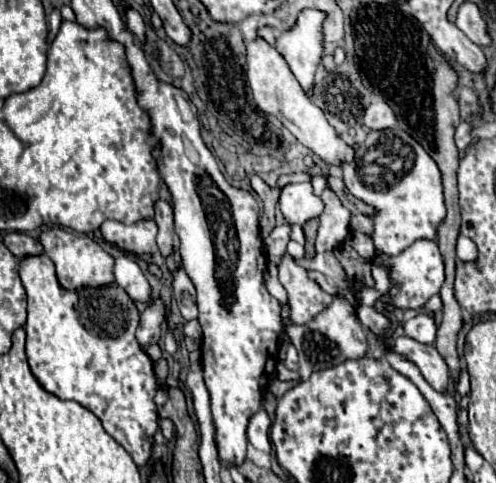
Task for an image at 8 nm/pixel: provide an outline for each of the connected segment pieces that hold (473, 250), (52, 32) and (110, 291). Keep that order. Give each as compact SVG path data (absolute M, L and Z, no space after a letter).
M459 236L459 240L457 240L457 258L461 262L473 262L473 258L477 258L477 246L471 238Z
M58 9L53 10L53 12L48 17L48 36L47 36L47 43L51 44L54 38L56 37L60 25L62 22L62 16Z
M39 254L33 258L21 258L19 276L27 290L27 358L31 372L39 384L61 400L75 400L91 410L101 422L105 432L115 438L133 458L137 466L145 466L151 460L153 436L159 430L157 406L153 396L157 392L157 378L153 360L141 350L135 330L139 326L139 310L129 294L117 284L105 284L97 288L65 290L61 288L55 266L49 256Z

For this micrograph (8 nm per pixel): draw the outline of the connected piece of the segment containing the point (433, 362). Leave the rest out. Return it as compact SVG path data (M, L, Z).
M399 336L393 340L391 348L399 354L405 354L409 360L413 360L419 366L425 380L435 390L439 390L439 392L447 390L449 370L445 366L445 360L441 358L441 354L437 352L437 348L433 344L421 344L409 336Z

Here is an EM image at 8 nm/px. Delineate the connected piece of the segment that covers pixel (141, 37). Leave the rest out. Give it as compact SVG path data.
M127 10L127 30L135 34L137 42L145 42L145 24L135 10Z

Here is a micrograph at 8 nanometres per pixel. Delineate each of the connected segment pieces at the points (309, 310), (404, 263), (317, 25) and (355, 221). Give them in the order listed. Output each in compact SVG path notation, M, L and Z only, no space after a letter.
M285 256L279 264L279 282L289 294L291 320L295 324L311 322L321 310L329 306L329 298L333 298L315 280L311 280L307 270L297 266L291 256Z
M417 240L407 250L403 250L395 258L381 258L381 262L391 264L391 278L393 288L389 290L389 298L399 308L419 308L423 306L433 294L439 292L443 284L443 260L435 240Z
M305 8L299 12L295 24L289 30L277 34L275 48L287 60L291 72L303 90L309 90L315 78L315 70L323 58L323 22L327 14L323 10Z
M353 216L351 218L351 228L353 230L361 230L365 234L371 234L371 218L369 216Z

